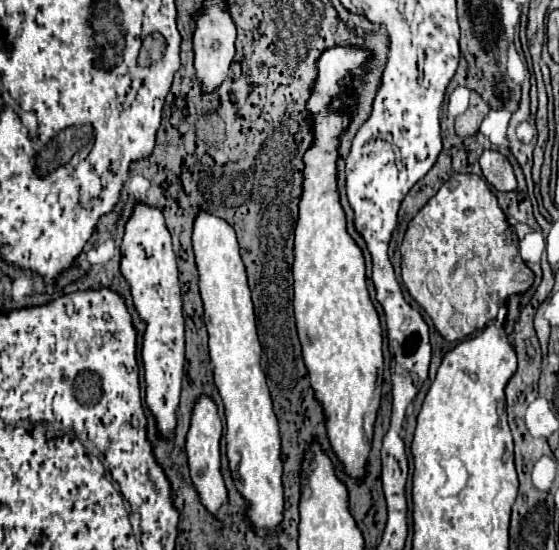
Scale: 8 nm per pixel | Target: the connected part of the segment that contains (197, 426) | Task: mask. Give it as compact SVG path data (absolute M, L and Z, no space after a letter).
M200 396L194 404L190 430L186 436L186 452L190 456L190 478L198 490L200 502L204 504L210 514L218 514L220 508L228 502L228 490L220 472L220 436L222 436L222 422L216 412L216 404L208 396Z

